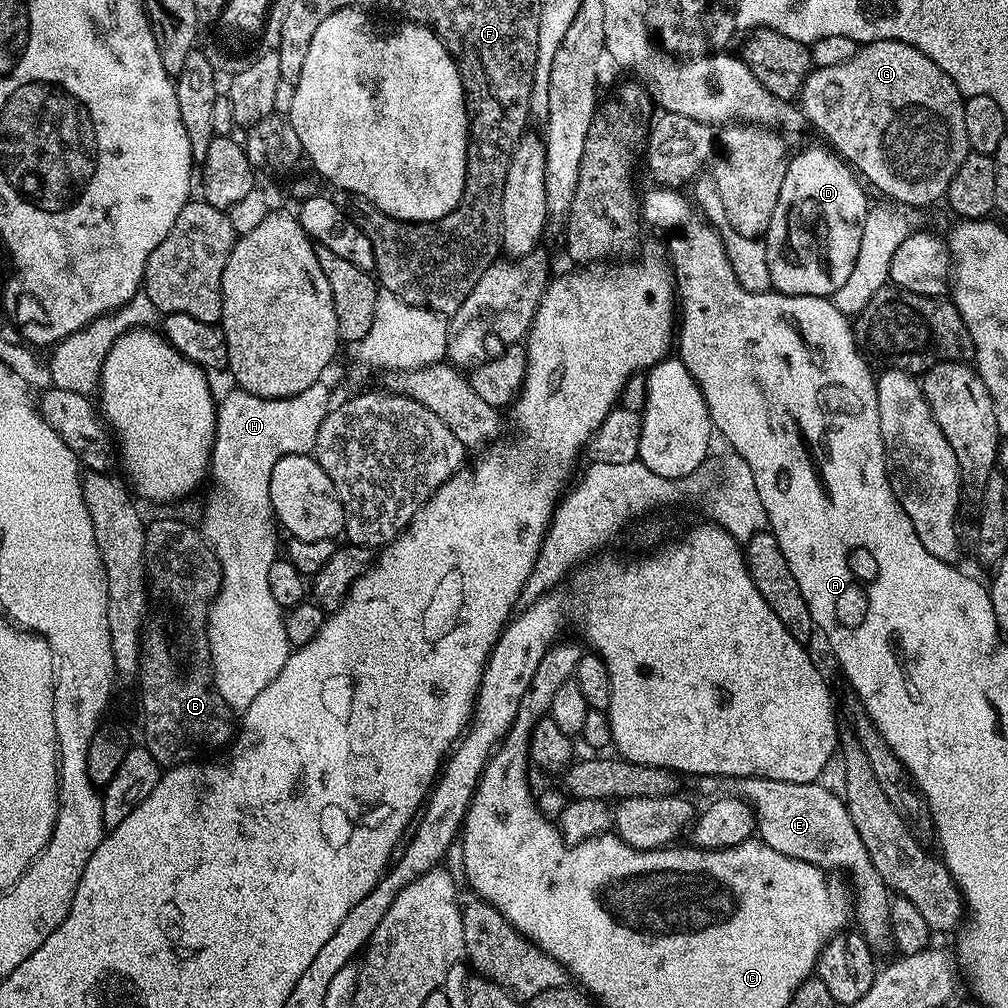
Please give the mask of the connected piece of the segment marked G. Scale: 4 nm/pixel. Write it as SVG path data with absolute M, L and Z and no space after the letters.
M875 40L857 47L854 58L850 58L850 62L842 62L838 66L826 66L825 68L813 67L800 91L798 107L803 112L805 121L811 127L813 124L829 140L828 144L835 150L835 153L841 159L847 160L869 185L872 183L878 191L892 199L889 201L895 202L897 205L909 204L912 208L924 208L927 204L938 203L939 200L941 203L947 197L950 182L954 178L954 174L958 174L958 166L962 166L962 162L969 154L970 149L966 138L966 114L964 113L965 99L965 96L958 90L958 86L954 86L950 74L946 74L946 70L942 70L934 62L930 62L930 58L926 58L926 54L922 54L922 50L901 40Z

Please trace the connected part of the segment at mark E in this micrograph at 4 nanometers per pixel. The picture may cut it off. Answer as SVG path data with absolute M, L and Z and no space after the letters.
M701 776L696 788L707 798L739 796L752 805L754 828L766 846L810 862L814 866L832 872L845 872L856 887L854 916L860 922L859 931L869 945L877 946L889 939L890 891L874 868L870 854L859 837L847 813L847 806L824 782L778 782L761 776Z

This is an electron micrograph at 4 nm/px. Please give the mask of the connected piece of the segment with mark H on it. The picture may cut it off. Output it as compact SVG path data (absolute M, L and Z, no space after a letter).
M315 384L302 390L302 394L281 400L258 398L239 386L232 386L218 400L216 436L212 439L210 461L210 476L211 479L216 479L216 493L204 508L202 535L216 551L222 570L222 582L208 615L206 639L208 659L212 665L212 683L236 714L243 713L250 702L254 702L254 698L258 698L258 694L262 694L262 690L266 690L266 686L270 686L270 682L278 678L278 670L282 670L282 666L286 666L288 661L290 645L284 625L285 609L274 602L269 589L269 569L278 559L278 521L270 502L270 474L274 474L274 466L278 466L282 458L290 454L306 456L315 449L318 426L322 426L334 404L326 384Z

